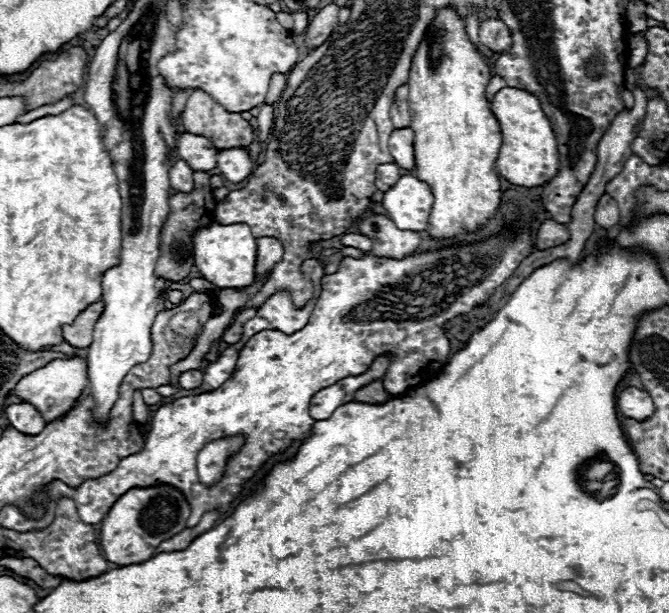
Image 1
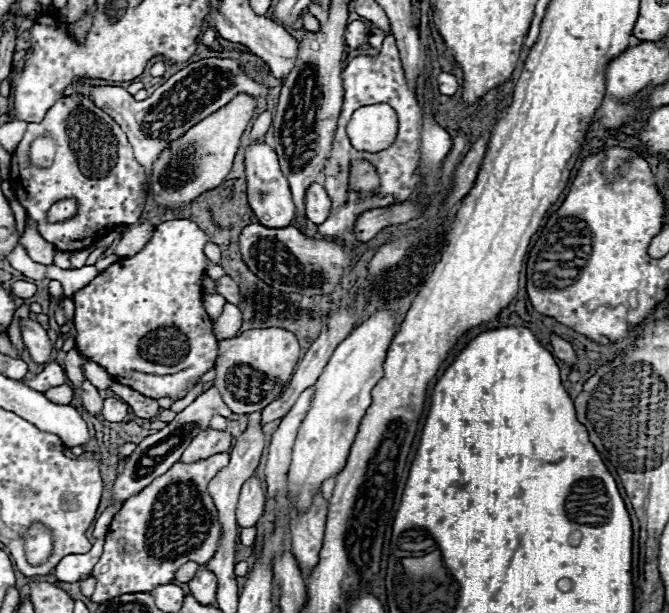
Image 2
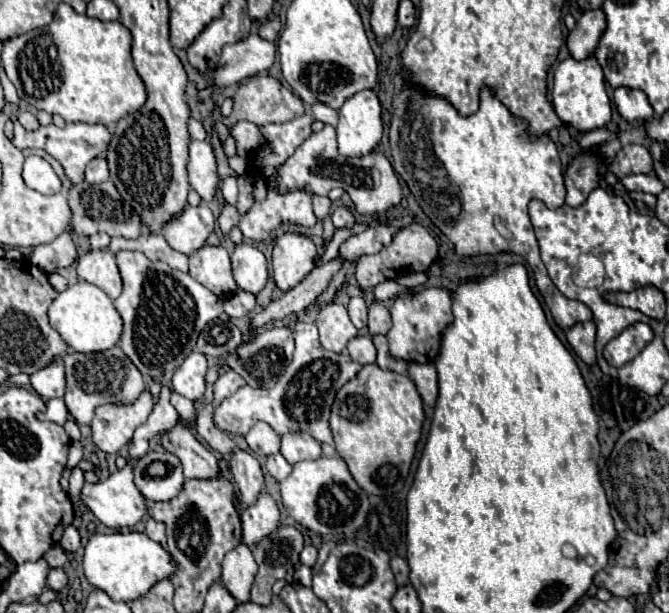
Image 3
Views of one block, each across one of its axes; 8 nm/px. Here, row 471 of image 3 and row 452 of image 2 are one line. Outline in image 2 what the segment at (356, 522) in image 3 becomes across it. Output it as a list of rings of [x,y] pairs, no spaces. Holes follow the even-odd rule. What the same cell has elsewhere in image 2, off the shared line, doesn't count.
[[[374,312],[368,320],[356,326],[344,342],[340,342],[324,372],[320,374],[312,408],[300,424],[292,450],[292,464],[288,468],[288,498],[296,498],[298,510],[308,508],[312,488],[318,488],[326,478],[336,476],[344,468],[350,446],[360,426],[360,418],[372,404],[370,392],[382,378],[382,364],[386,358],[386,350],[394,338],[394,326],[394,312]]]

